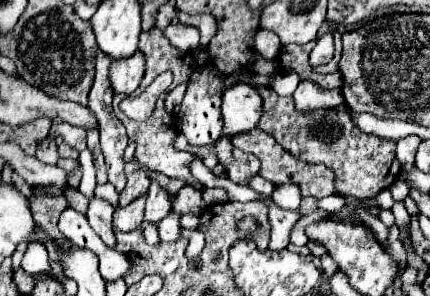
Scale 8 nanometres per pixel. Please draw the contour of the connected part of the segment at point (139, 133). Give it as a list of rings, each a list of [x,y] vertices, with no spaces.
[[[166,93],[164,95],[160,95],[160,99],[158,99],[158,103],[156,103],[156,107],[154,107],[154,111],[152,111],[152,115],[150,115],[150,119],[146,119],[146,121],[132,121],[132,119],[128,119],[122,111],[120,111],[120,101],[124,99],[122,95],[114,95],[114,109],[116,109],[116,117],[122,121],[122,125],[126,127],[126,131],[128,131],[128,137],[130,137],[130,141],[136,141],[136,153],[134,153],[134,159],[138,161],[138,163],[142,163],[146,169],[150,169],[150,171],[160,171],[160,173],[164,173],[164,175],[168,175],[170,179],[184,179],[186,183],[190,183],[190,185],[194,185],[194,187],[200,187],[200,183],[190,175],[190,171],[188,171],[188,163],[190,163],[190,159],[192,159],[192,155],[190,153],[184,153],[184,151],[178,151],[176,147],[174,147],[174,137],[176,137],[176,125],[174,125],[174,119],[166,113],[166,109],[164,109],[164,97],[166,97]]]

